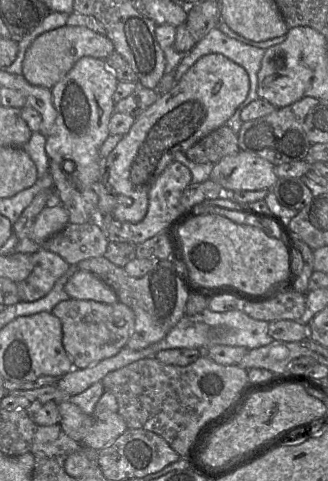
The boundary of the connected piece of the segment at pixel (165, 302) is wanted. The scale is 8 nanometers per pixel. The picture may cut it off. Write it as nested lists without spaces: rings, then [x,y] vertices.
[[[105,256],[82,260],[77,266],[98,276],[115,291],[119,302],[133,310],[134,332],[126,345],[131,350],[141,350],[160,341],[186,315],[186,303],[191,294],[168,259],[158,261],[152,270],[138,278],[129,276],[124,268],[113,264]]]

